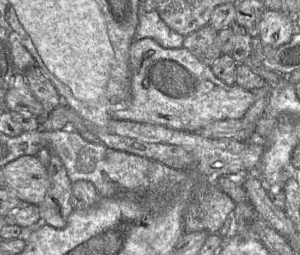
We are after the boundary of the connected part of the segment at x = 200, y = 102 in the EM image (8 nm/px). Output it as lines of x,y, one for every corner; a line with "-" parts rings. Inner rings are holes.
151,38
134,41
129,49
129,105
116,110
113,119
166,126
171,129
197,132
220,120
244,117
255,101
255,92
237,84
227,85
217,78
211,66
200,62
190,51
163,48

